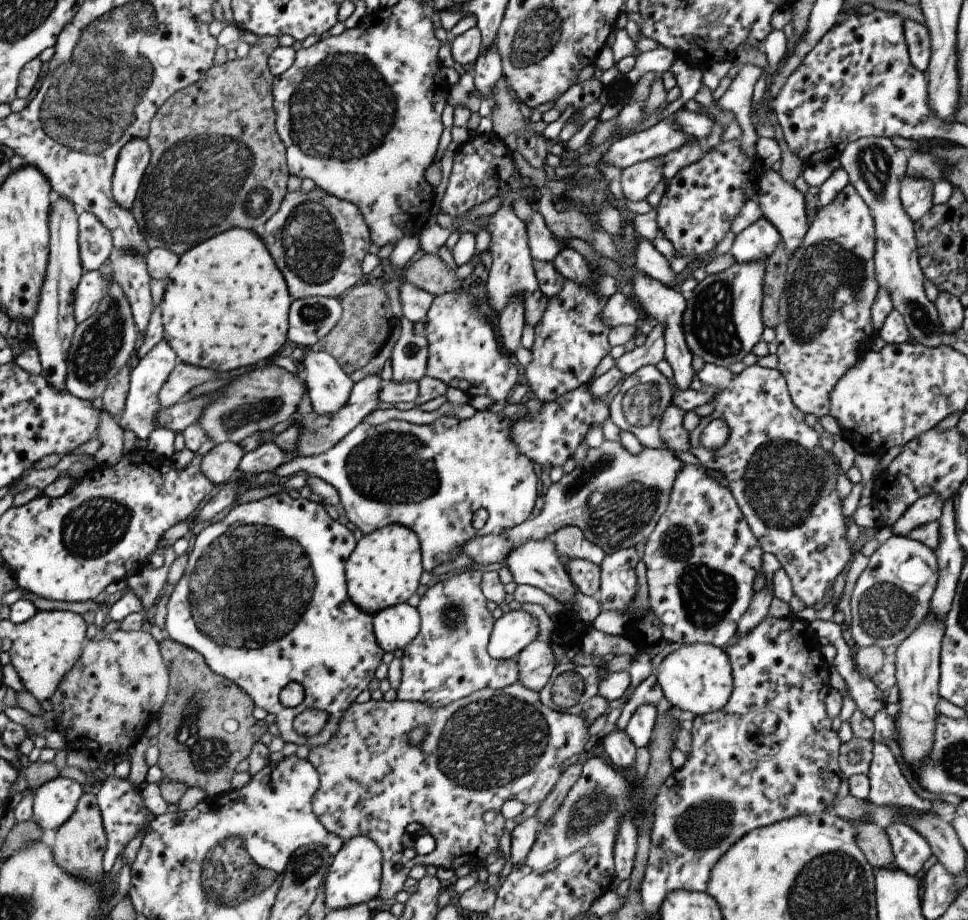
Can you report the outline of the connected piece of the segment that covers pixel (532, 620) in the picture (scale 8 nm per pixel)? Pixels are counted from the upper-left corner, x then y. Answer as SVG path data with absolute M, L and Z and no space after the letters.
M525 609L513 610L508 612L508 614L503 614L502 618L495 620L492 634L489 638L487 651L490 658L499 661L513 659L526 645L536 640L538 627L538 618L526 613Z

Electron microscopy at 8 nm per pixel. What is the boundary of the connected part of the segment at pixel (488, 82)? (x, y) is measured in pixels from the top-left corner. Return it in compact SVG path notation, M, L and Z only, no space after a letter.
M496 42L490 46L488 52L479 54L473 65L476 90L482 94L483 98L488 99L490 94L494 94L496 82L503 76L502 56L496 50Z

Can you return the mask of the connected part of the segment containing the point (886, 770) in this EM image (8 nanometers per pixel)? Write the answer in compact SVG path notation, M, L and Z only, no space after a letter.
M873 743L871 765L867 772L870 780L867 800L881 807L904 806L917 811L932 811L932 802L922 799L912 790L888 745Z

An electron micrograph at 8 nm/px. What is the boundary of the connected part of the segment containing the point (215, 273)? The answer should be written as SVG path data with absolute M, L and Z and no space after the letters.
M234 227L197 244L179 257L166 281L160 304L163 338L184 364L219 373L230 372L261 360L270 360L286 342L289 312L294 299L282 271L276 266L258 232Z

